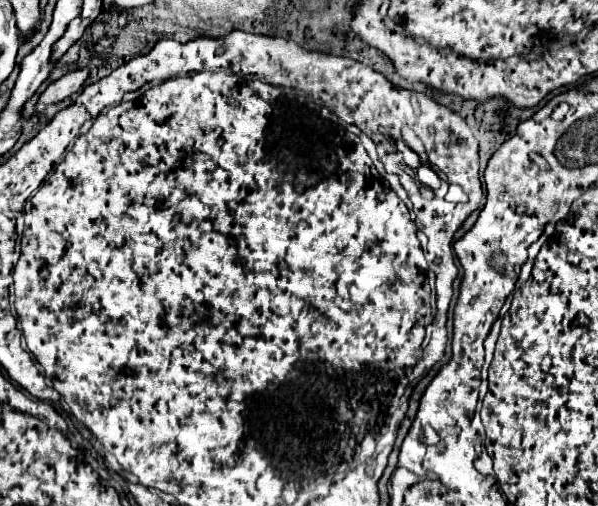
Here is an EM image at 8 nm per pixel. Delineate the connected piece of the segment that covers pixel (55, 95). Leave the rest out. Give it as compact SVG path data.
M81 68L81 70L75 70L75 72L69 72L65 74L63 78L59 78L57 82L53 82L39 98L41 104L55 104L55 102L61 102L63 98L79 92L79 88L85 84L89 76L89 68Z

